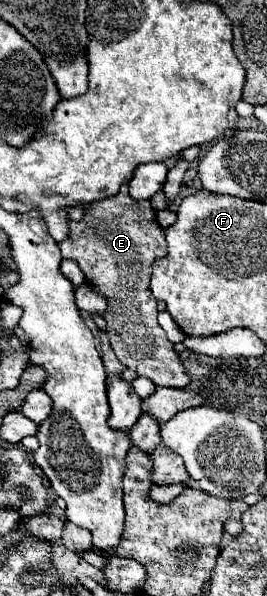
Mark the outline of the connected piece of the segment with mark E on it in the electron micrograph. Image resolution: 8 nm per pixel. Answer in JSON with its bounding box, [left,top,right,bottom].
[59,185,191,387]

